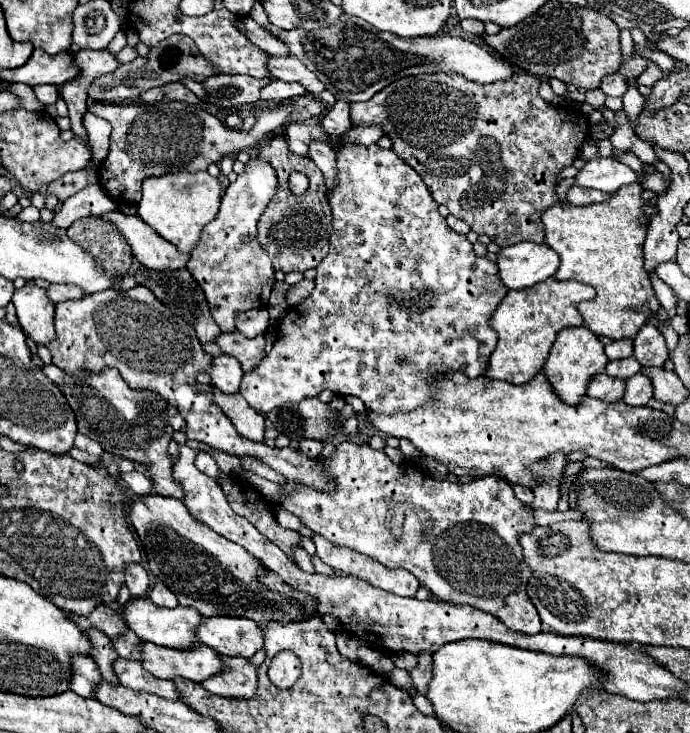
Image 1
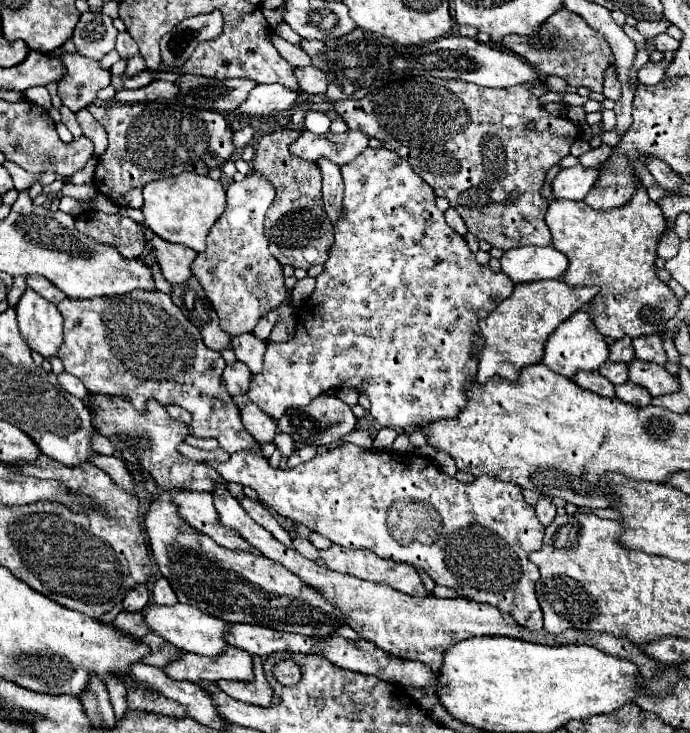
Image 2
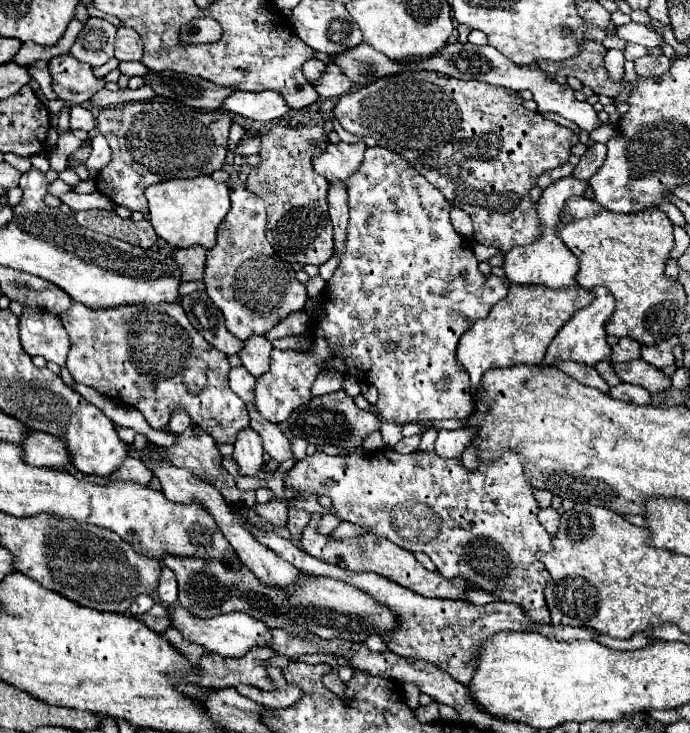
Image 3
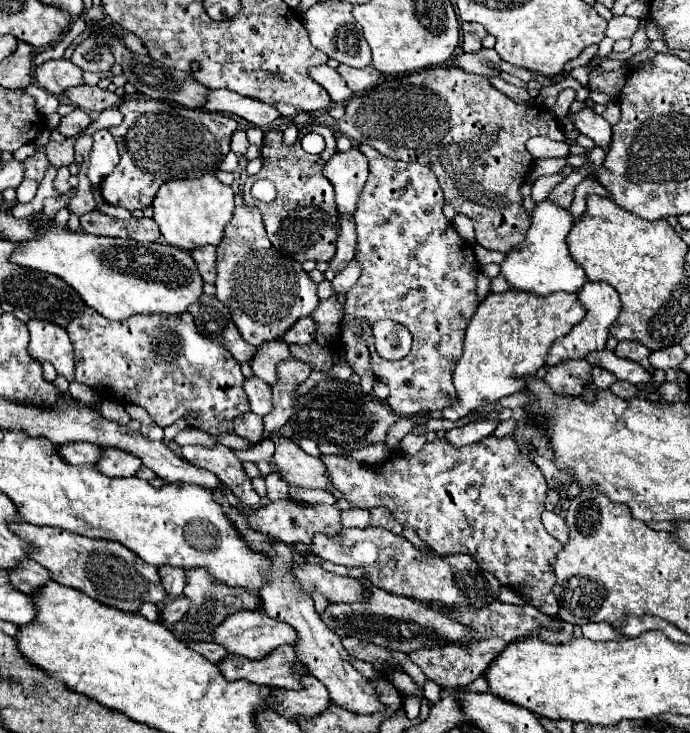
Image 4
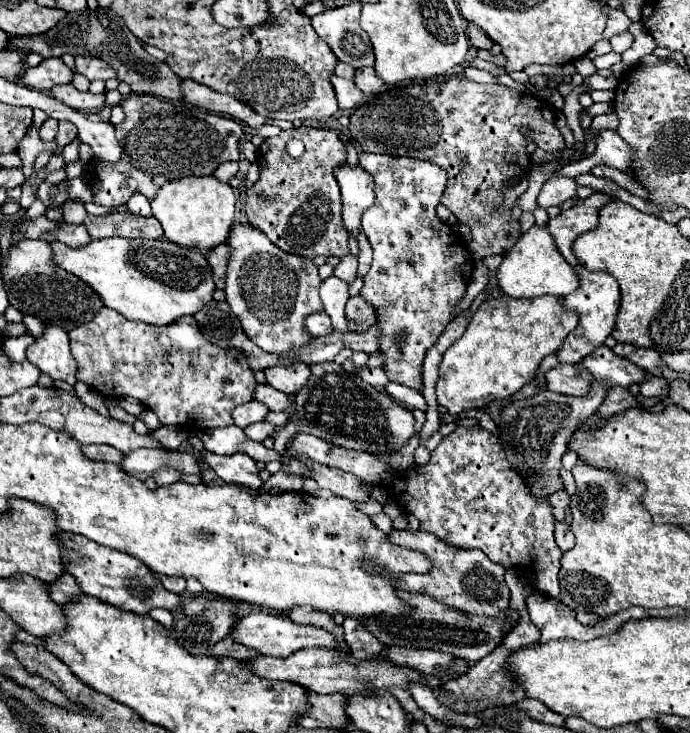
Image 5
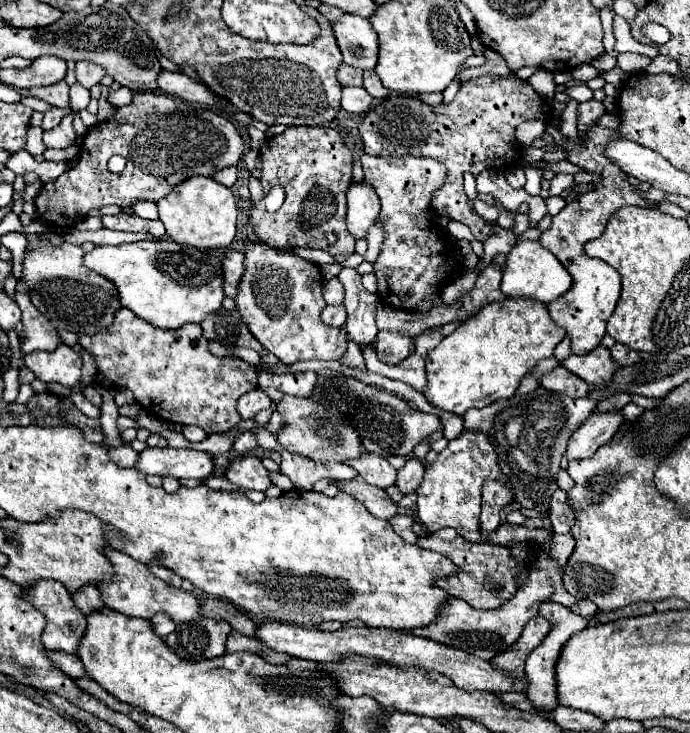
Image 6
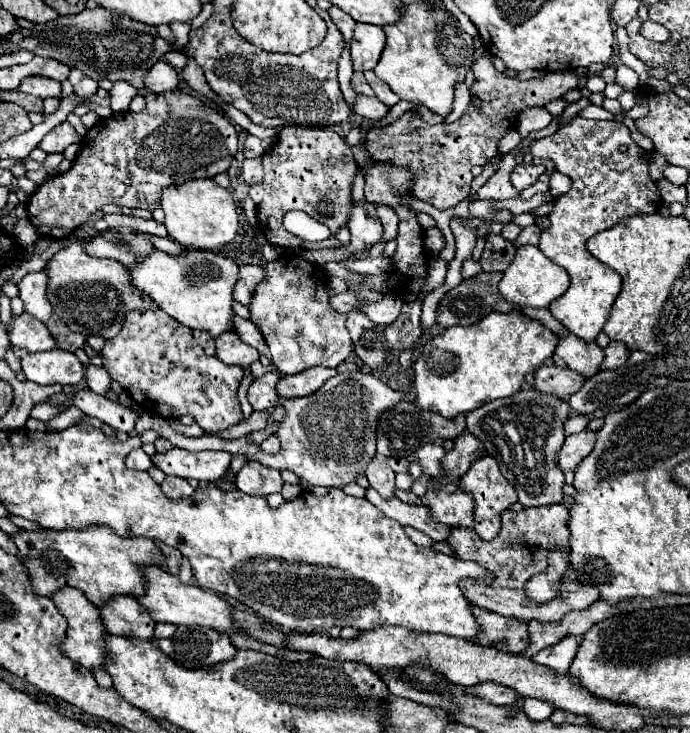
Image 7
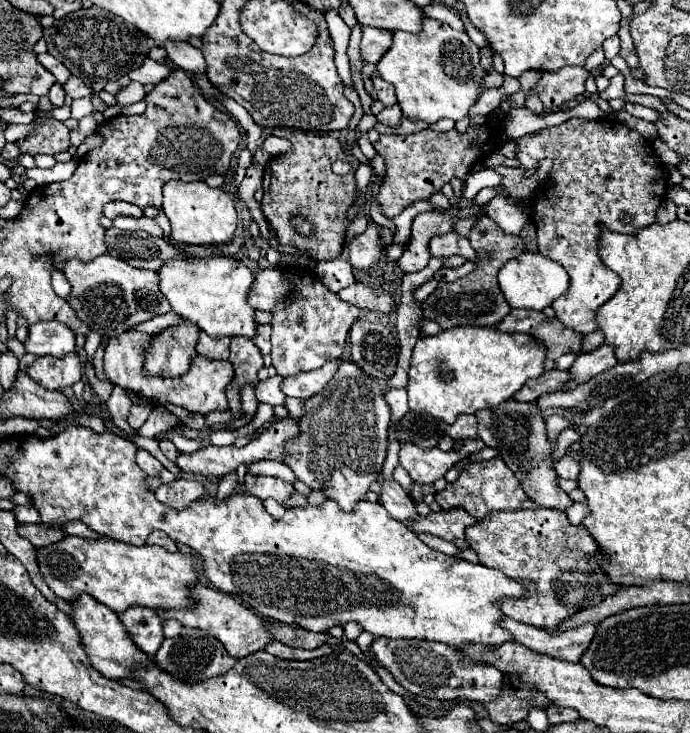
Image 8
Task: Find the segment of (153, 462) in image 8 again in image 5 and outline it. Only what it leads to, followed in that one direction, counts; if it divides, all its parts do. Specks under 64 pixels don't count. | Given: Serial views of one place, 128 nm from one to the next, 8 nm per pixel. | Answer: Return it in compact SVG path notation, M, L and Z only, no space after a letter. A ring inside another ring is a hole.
M82 446L82 450L92 460L104 460L104 462L114 462L114 464L120 464L124 460L124 452L114 450L112 446Z

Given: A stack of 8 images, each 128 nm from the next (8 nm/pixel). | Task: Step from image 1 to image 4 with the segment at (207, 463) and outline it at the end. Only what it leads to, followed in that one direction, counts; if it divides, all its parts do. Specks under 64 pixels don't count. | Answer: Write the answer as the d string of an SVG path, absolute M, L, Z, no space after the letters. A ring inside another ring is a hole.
M252 410L240 414L240 416L234 420L234 432L236 432L238 436L248 438L248 440L254 442L254 444L260 442L260 440L262 440L262 416L254 414ZM486 436L482 438L482 442L462 446L460 450L452 446L446 438L440 438L426 444L418 452L418 456L394 454L382 466L366 466L356 460L334 454L322 456L322 462L328 466L328 476L332 478L334 486L340 488L344 498L354 508L390 508L394 518L400 524L414 528L416 534L436 554L446 556L456 552L468 552L480 562L480 566L484 566L484 570L492 570L502 582L502 586L514 588L528 604L540 608L540 612L548 616L558 612L558 602L552 592L556 584L552 562L562 544L546 532L540 520L548 492L546 478L534 462L520 458L520 450L510 436Z

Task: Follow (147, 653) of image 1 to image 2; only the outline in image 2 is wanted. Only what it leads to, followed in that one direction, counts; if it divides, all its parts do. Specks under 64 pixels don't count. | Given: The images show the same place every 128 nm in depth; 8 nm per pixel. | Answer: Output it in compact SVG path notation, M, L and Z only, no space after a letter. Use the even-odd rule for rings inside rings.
M228 648L228 654L220 654L216 658L200 656L200 654L184 654L180 662L172 662L172 666L164 668L176 680L188 682L218 682L218 680L238 680L252 682L254 680L254 664L252 654L240 648Z

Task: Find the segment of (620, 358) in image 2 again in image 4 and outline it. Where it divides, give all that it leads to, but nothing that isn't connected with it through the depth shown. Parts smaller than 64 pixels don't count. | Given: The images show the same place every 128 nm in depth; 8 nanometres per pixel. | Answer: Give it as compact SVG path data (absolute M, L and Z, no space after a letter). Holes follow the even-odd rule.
M618 342L614 354L620 356L620 358L628 358L628 360L634 360L634 362L642 364L650 374L656 372L656 370L650 366L650 362L648 362L650 350L648 350L646 346L642 346L640 342Z

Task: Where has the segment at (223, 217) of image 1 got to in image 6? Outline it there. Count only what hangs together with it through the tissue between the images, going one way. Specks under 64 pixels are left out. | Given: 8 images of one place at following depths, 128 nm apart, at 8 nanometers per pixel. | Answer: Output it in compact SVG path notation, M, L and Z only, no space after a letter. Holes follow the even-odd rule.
M264 242L260 244L248 244L246 246L246 270L244 270L244 278L240 282L240 294L236 296L236 304L238 304L238 312L244 318L246 326L250 328L250 332L258 338L258 342L264 346L264 350L272 352L282 364L294 364L294 362L302 362L302 360L340 360L346 354L348 348L348 340L346 340L346 332L344 328L336 328L330 326L326 322L322 322L320 314L326 306L324 298L322 298L322 272L314 262L302 260L300 256L292 254L292 252L280 252L274 250L270 246L266 246Z

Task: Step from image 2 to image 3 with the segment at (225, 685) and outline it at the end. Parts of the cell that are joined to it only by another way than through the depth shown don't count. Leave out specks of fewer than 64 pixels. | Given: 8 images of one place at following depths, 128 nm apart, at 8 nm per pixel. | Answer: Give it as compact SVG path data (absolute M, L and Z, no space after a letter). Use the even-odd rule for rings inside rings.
M270 666L268 672L272 674L272 680L276 682L276 690L264 692L264 690L256 690L254 686L236 686L236 690L238 690L240 694L244 694L246 698L262 704L262 706L276 708L276 710L294 706L294 704L304 696L304 690L300 690L300 686L288 684L288 682L284 680L284 674L280 672L280 668Z

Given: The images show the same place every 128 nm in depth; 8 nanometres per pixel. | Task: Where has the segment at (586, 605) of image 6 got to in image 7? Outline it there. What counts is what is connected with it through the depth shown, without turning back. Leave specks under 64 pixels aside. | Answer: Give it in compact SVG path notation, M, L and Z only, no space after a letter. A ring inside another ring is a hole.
M562 504L552 506L540 506L540 508L524 508L520 512L504 510L502 512L502 530L494 540L482 540L472 528L454 528L450 534L448 544L456 550L458 558L472 560L482 564L486 570L494 572L496 580L492 586L474 584L474 582L460 582L460 588L466 590L466 596L470 602L474 602L480 608L486 608L490 612L496 612L500 616L518 618L522 622L556 622L570 610L584 610L590 604L594 604L600 594L598 586L594 584L580 584L578 580L562 578L558 584L560 592L554 600L544 604L534 604L526 594L526 582L534 576L546 570L548 556L554 548L564 548L568 544L568 510Z

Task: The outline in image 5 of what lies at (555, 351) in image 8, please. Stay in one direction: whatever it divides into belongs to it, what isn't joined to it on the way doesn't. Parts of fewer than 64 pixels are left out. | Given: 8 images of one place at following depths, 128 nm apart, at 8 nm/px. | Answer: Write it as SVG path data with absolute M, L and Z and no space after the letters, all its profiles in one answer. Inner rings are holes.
M608 346L596 348L590 356L580 360L576 368L588 370L594 376L594 380L606 382L608 388L614 388L614 386L628 388L630 384L640 384L644 380L644 370L616 356Z

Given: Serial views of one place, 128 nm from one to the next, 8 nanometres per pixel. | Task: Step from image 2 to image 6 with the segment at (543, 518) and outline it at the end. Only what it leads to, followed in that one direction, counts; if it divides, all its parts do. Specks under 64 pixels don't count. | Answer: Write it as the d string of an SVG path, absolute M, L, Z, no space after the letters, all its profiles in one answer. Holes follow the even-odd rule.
M554 534L550 540L550 546L552 546L550 552L538 554L534 568L528 572L526 582L518 588L516 596L510 598L504 606L496 610L476 610L468 602L462 602L460 598L450 598L446 602L446 610L442 610L440 618L430 628L412 630L412 632L432 638L436 642L444 642L448 646L456 646L460 650L468 650L470 654L476 654L484 660L492 660L494 656L506 652L512 644L516 644L528 620L540 612L540 604L560 602L564 606L570 606L576 602L576 598L564 590L564 582L562 582L564 566L574 550L574 538L572 534Z

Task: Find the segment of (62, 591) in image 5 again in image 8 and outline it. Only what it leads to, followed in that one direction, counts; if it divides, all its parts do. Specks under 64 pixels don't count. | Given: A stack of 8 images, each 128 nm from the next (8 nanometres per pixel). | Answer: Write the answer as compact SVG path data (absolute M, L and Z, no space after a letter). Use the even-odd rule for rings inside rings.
M136 606L132 610L126 610L120 614L120 620L126 628L126 632L132 636L134 644L146 652L148 656L154 656L164 642L164 620L156 614L156 610L148 610L142 606Z

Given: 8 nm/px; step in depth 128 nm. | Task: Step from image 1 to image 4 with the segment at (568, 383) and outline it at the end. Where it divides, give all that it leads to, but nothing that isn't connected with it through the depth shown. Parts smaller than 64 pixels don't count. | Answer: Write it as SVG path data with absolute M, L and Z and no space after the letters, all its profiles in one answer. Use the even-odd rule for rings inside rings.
M586 282L578 292L578 300L580 300L582 306L586 306L586 316L566 336L562 336L554 342L554 346L552 346L552 350L548 352L548 358L546 358L548 366L558 364L562 360L582 360L582 358L586 358L588 352L606 348L606 340L610 336L610 326L616 322L620 308L622 308L618 292L606 282Z

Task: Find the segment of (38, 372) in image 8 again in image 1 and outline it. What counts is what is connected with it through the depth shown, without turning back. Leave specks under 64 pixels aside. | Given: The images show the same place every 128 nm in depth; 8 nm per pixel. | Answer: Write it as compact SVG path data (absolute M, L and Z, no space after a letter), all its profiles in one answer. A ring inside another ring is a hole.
M28 282L24 288L14 292L12 298L16 306L16 316L22 330L42 346L48 346L56 338L54 330L54 302L44 294L44 288L38 288L34 282Z

